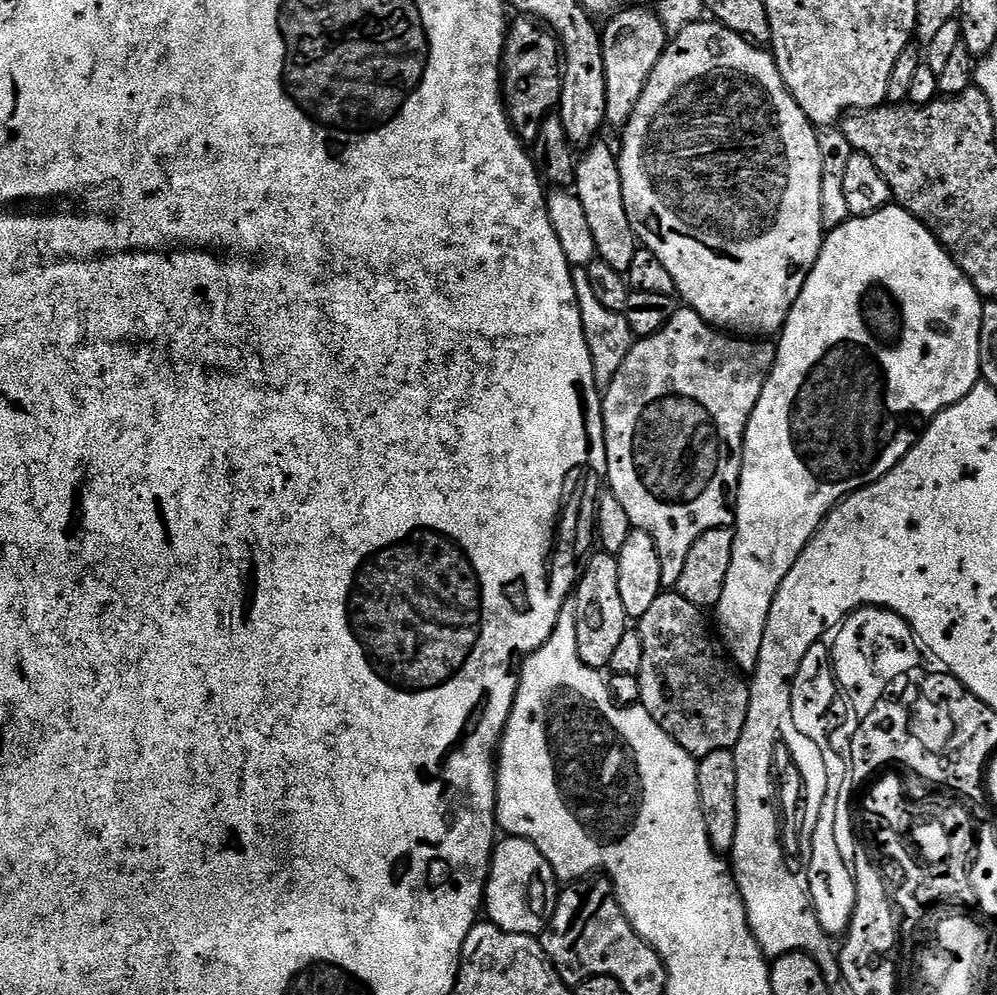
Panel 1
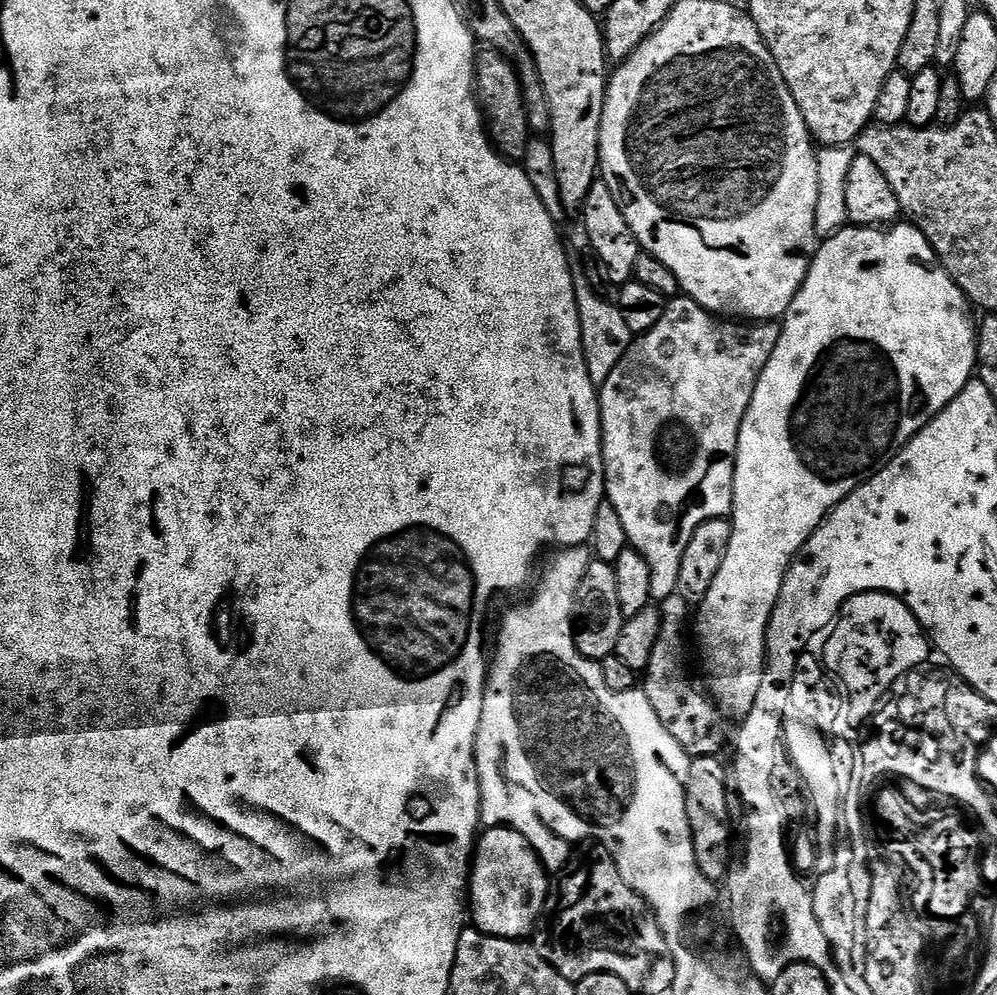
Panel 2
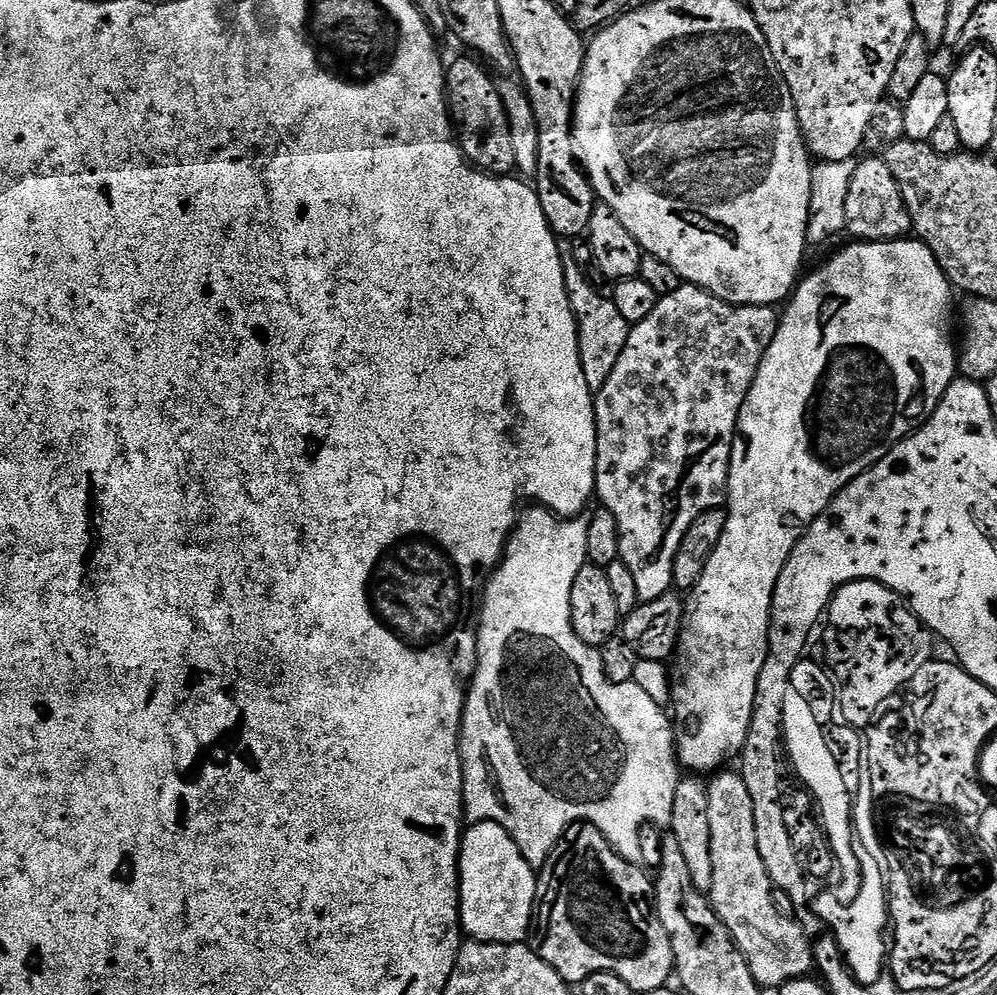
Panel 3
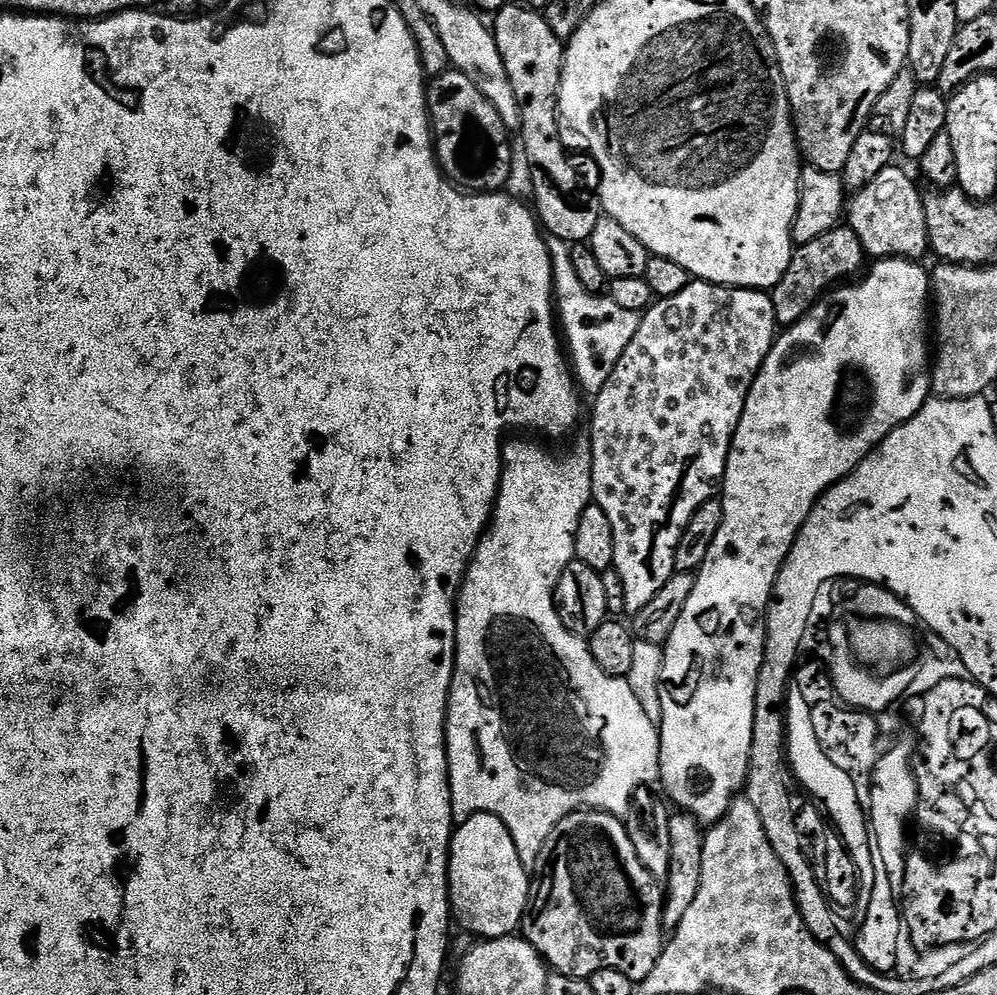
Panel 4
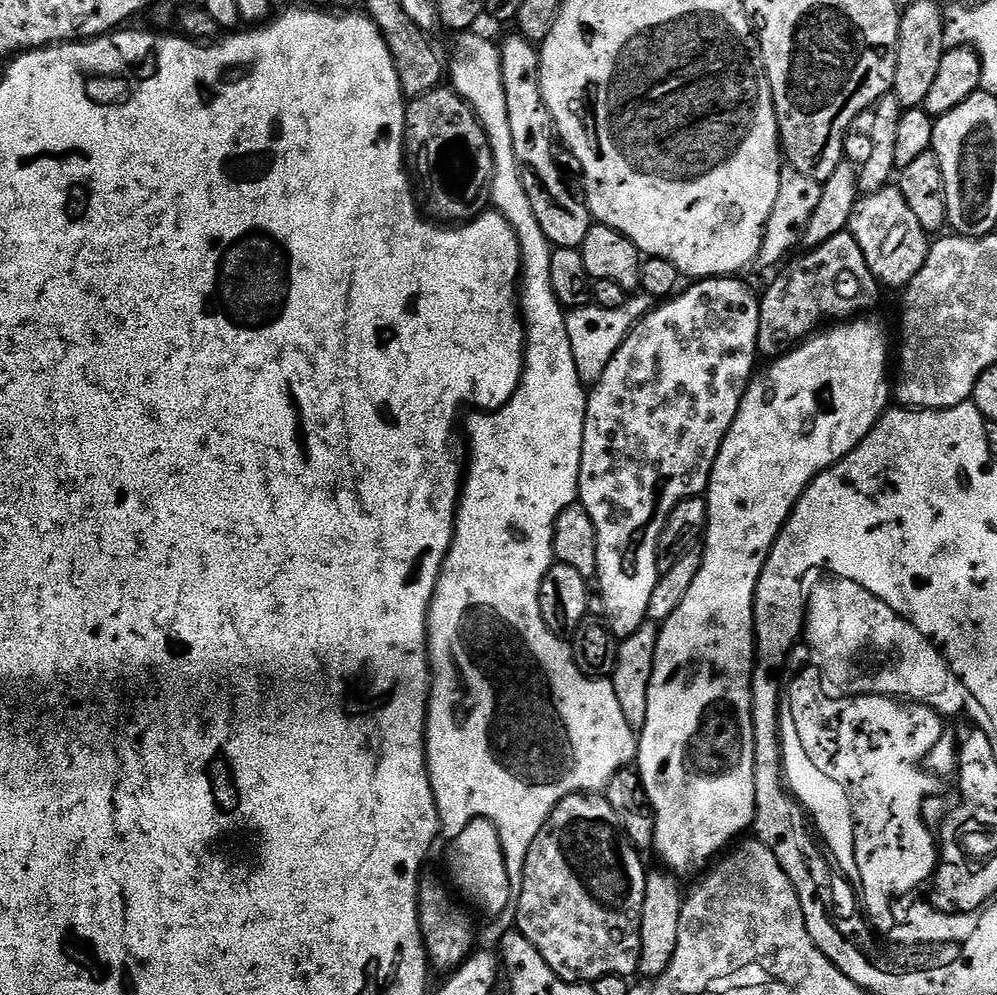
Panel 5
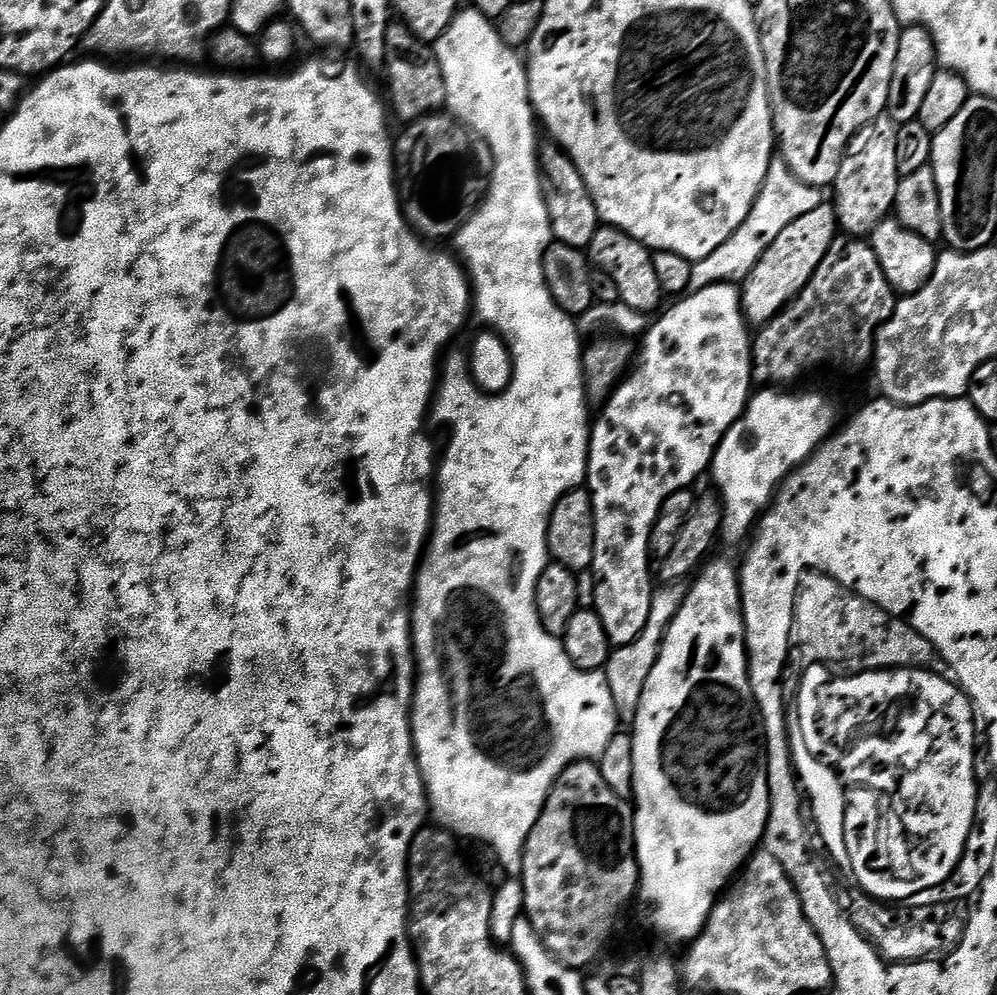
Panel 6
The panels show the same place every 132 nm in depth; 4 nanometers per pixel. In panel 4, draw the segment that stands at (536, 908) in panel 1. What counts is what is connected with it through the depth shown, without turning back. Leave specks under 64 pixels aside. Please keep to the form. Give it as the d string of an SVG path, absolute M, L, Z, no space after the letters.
M479 812L463 821L453 831L452 844L448 847L448 895L450 908L460 919L460 924L476 938L497 940L503 936L511 936L521 927L524 913L528 910L528 889L530 872L524 867L522 858L518 858L518 846L514 846L514 838L510 830L500 819L489 812Z

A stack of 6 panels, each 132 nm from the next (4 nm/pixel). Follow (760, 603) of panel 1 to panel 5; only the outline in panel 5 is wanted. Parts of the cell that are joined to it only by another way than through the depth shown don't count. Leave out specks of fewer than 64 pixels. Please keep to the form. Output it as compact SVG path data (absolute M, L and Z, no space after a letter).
M853 318L847 322L833 323L819 334L809 336L807 340L795 345L791 350L775 357L769 363L772 365L764 373L761 371L745 390L738 414L714 462L712 480L708 484L706 493L708 527L706 543L703 545L705 548L702 548L704 561L698 570L698 578L694 578L694 583L690 585L690 594L682 598L682 606L678 606L678 610L674 610L674 614L670 614L670 618L663 621L659 629L656 637L656 661L650 678L646 722L638 732L638 771L645 788L650 790L652 809L656 812L654 848L660 851L661 858L668 863L665 865L677 874L700 871L703 873L733 841L747 833L744 832L747 828L749 831L753 827L756 819L756 727L752 713L752 670L756 663L756 587L774 542L780 536L785 522L790 518L794 506L800 501L812 479L837 464L842 458L846 458L850 450L857 448L862 438L866 438L866 434L874 430L876 423L884 417L890 407L888 399L891 396L893 399L894 384L893 381L892 384L888 381L888 340L874 321L864 319L868 318Z

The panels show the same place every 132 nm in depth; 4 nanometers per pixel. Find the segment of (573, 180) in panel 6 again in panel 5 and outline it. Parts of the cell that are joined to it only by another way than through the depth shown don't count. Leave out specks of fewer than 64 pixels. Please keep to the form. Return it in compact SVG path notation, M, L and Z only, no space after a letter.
M514 34L506 37L502 43L502 59L504 87L508 89L508 111L512 113L512 137L516 139L516 159L526 169L527 175L536 179L536 189L533 187L530 192L536 219L544 227L545 236L556 248L580 248L586 234L590 234L594 217L587 203L572 193L572 188L564 181L564 172L556 161L558 132L540 85L540 49L527 37Z

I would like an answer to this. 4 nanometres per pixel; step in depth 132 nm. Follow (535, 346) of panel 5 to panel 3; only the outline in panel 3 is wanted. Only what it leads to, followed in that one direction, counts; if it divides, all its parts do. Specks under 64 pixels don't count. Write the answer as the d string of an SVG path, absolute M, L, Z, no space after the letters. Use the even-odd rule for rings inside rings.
M567 237L557 239L559 256L562 258L564 281L567 296L576 320L579 334L579 356L582 358L582 370L586 377L587 388L594 394L600 392L610 371L617 364L618 358L628 341L631 327L624 316L620 314L612 300L602 299L597 294L592 282L588 282L576 260L572 248L573 241ZM528 506L528 509L519 513L516 527L512 529L512 535L508 537L508 543L504 545L504 554L500 558L499 564L496 566L495 572L488 577L488 582L484 586L482 593L482 603L478 608L478 627L476 629L476 670L472 674L472 679L466 688L464 697L464 717L460 719L460 765L462 766L462 774L464 775L464 814L469 821L489 820L490 822L498 822L498 826L502 826L510 834L510 838L514 838L514 842L518 846L518 850L522 850L522 858L526 858L526 862L534 870L539 870L544 867L548 860L548 856L554 850L554 846L562 838L562 834L572 824L587 822L598 826L598 830L602 830L602 834L610 842L610 846L614 846L614 850L619 856L624 856L628 860L636 862L641 858L644 848L640 845L640 827L644 823L667 825L670 814L674 810L674 790L678 786L678 782L682 779L681 773L676 773L678 769L678 761L676 758L676 746L674 743L674 724L670 719L669 713L663 712L660 709L660 704L664 706L672 703L672 681L670 672L661 661L658 660L641 660L637 659L634 666L634 674L632 675L633 683L631 684L615 684L606 678L606 674L602 670L602 658L599 651L593 645L582 642L578 638L578 634L574 634L574 626L572 625L572 611L570 610L570 590L574 586L574 578L578 578L578 570L582 570L582 566L588 563L588 555L586 554L586 530L588 529L588 516L581 514L578 516L569 516L567 518L556 515L555 512L548 511L547 508L539 506Z

